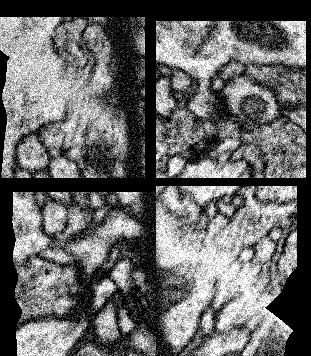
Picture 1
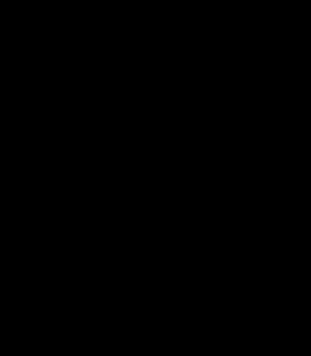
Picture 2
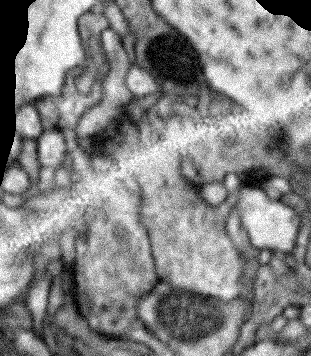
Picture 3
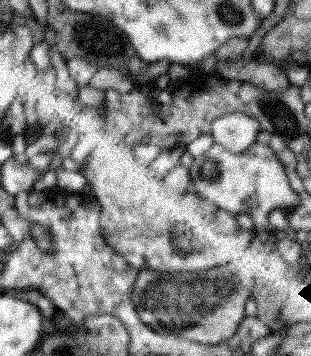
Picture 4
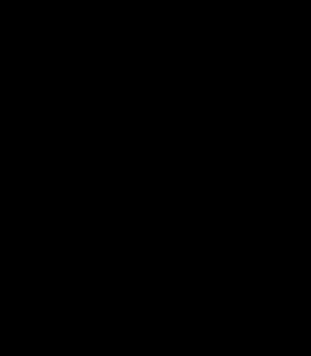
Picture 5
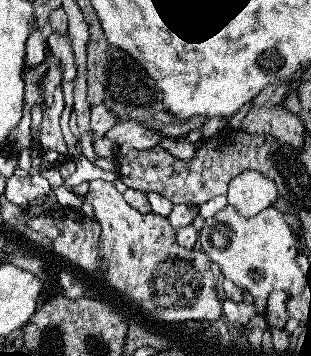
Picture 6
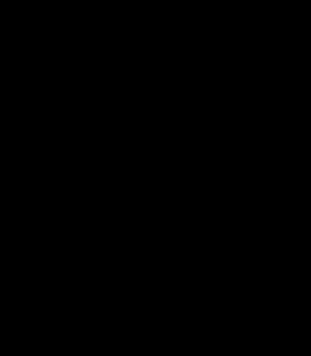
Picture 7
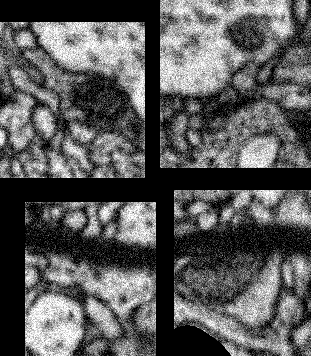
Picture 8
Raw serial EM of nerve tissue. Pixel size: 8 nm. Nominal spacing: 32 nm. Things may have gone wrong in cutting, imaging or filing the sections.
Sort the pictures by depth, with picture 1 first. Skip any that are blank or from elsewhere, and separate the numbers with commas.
1, 3, 8, 4, 6

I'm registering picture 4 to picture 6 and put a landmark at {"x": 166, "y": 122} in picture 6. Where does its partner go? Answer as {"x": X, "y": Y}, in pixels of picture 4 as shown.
{"x": 139, "y": 66}

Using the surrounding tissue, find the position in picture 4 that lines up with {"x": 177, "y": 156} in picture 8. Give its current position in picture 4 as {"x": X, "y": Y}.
{"x": 150, "y": 117}

